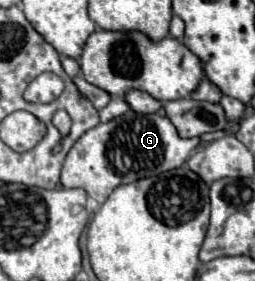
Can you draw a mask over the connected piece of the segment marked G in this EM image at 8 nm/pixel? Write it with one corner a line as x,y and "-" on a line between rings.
130,110
120,118
90,128
76,140
64,160
60,184
64,188
84,188
90,198
94,198
98,204
104,204
108,194
120,184
132,184
134,180
180,168
192,150
198,148
198,144
200,138
182,140
176,136
176,128
168,118

